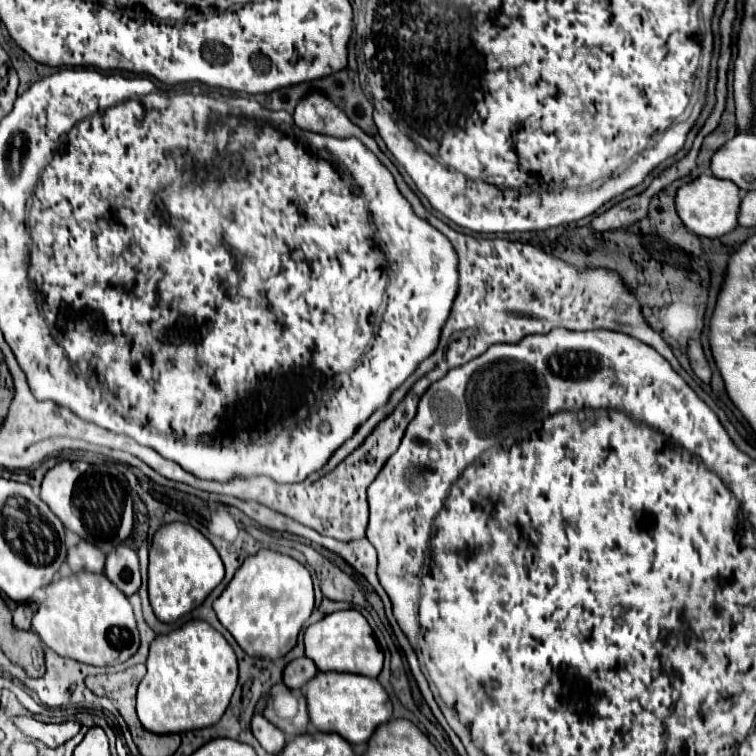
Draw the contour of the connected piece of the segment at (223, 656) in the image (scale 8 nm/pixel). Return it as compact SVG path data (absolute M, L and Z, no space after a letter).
M190 620L182 628L156 636L150 644L146 676L136 694L142 726L154 734L208 728L224 716L238 680L238 664L226 638L204 620Z

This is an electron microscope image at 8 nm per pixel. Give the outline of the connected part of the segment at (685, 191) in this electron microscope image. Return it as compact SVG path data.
M702 174L694 182L682 186L676 194L676 210L688 230L704 238L722 238L738 226L738 210L740 210L740 188L730 180L716 178L712 174Z

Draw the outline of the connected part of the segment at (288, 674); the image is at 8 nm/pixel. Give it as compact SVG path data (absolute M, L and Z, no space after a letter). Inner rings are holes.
M306 656L296 658L284 668L284 684L290 690L300 690L300 688L304 688L304 684L308 684L308 680L312 680L316 676L316 672L318 672L318 668L310 658L306 658Z

